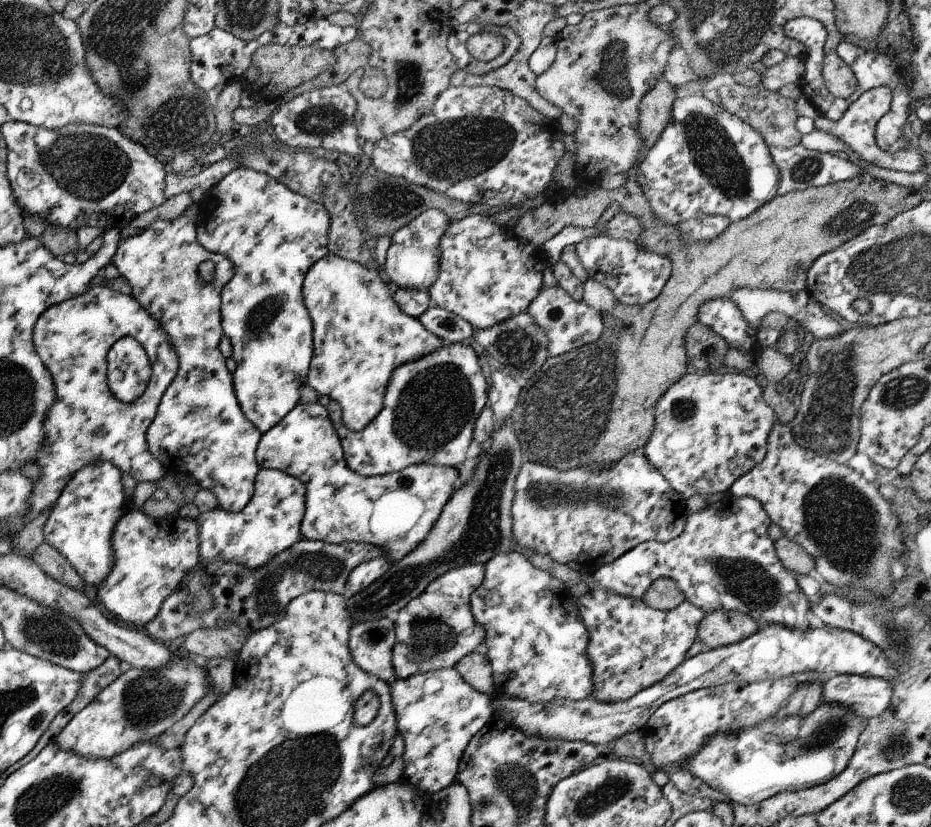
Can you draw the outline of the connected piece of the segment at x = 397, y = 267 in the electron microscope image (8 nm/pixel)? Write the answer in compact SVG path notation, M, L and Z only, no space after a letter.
M428 209L407 222L391 236L384 261L384 270L399 288L422 289L428 292L439 271L439 238L446 230L449 218L436 209Z

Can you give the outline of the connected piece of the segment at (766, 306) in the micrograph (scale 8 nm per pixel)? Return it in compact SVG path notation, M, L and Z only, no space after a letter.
M742 287L735 289L731 293L730 300L740 308L748 324L756 331L760 330L760 321L765 314L770 311L779 311L793 317L801 328L813 334L815 340L831 339L838 335L841 336L842 332L844 332L840 321L834 319L830 313L826 312L825 307L806 290L797 293L786 293L778 292L774 289L749 289Z

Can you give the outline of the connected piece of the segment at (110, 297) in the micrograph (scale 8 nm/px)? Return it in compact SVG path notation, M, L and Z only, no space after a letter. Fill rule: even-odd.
M93 286L81 295L65 300L50 307L50 312L38 321L38 328L33 328L33 344L38 344L38 354L46 360L46 368L54 372L54 384L58 384L58 400L50 407L50 420L43 428L43 447L37 452L35 463L40 474L33 482L33 495L29 498L29 511L25 522L30 523L48 511L61 496L72 475L86 464L94 461L110 461L122 472L128 472L138 481L157 481L164 475L162 465L149 451L148 428L157 416L161 399L164 398L170 383L177 376L179 360L174 347L169 342L165 330L151 318L149 312L130 294L125 295L108 286ZM124 337L134 338L140 344L150 362L150 377L142 396L131 403L123 403L113 395L108 383L108 354L114 344Z

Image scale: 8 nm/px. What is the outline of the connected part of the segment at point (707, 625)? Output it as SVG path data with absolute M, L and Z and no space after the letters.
M742 611L707 613L698 627L697 639L708 649L746 640L760 628L756 619Z

